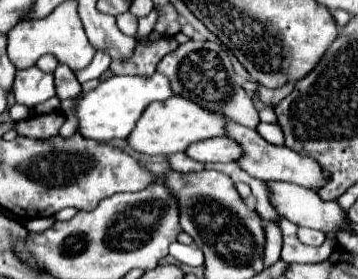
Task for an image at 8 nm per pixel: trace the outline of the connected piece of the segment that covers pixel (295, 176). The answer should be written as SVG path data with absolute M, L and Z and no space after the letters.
M229 123L227 135L233 137L237 143L241 143L243 157L237 163L251 177L257 177L261 181L287 181L287 183L295 183L299 187L313 189L313 191L319 191L329 181L329 173L325 169L321 169L321 165L313 157L295 153L289 147L271 145L255 129L249 129L249 127L243 127L243 125L237 125L237 123Z

